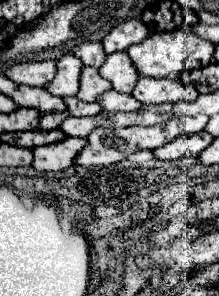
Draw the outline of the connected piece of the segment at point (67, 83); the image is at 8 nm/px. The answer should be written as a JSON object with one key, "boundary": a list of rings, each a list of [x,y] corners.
{"boundary":[[[65,54],[63,58],[57,60],[57,76],[51,84],[47,84],[47,90],[59,98],[77,96],[81,68],[83,68],[83,64],[81,64],[81,60],[77,60],[77,56]]]}

